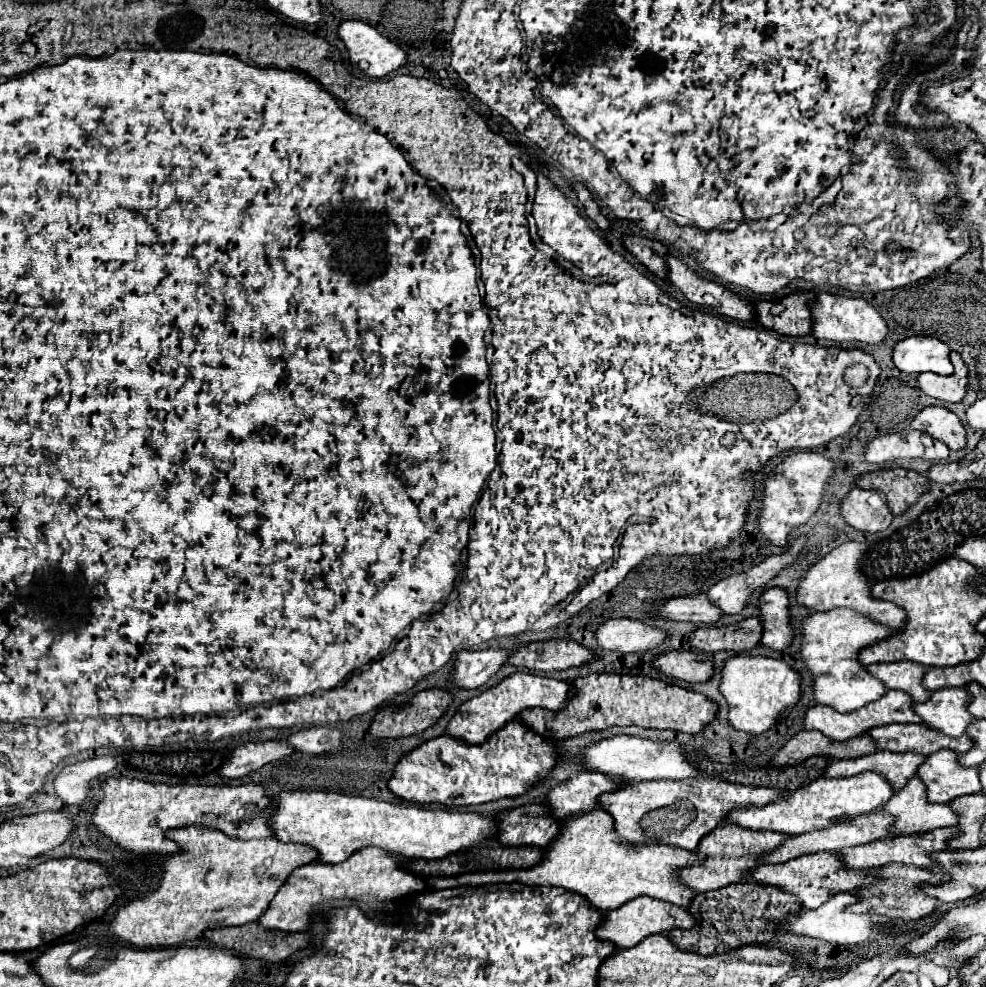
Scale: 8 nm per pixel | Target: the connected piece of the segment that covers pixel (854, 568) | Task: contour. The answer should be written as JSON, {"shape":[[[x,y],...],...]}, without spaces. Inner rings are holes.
{"shape":[[[846,542],[846,544],[838,546],[836,550],[832,550],[826,558],[816,562],[808,570],[806,578],[800,582],[800,588],[796,592],[796,600],[816,612],[826,612],[832,608],[852,608],[852,610],[858,610],[858,612],[870,616],[876,622],[882,622],[884,626],[890,626],[890,628],[904,626],[906,612],[900,606],[896,606],[894,602],[878,600],[872,596],[874,580],[868,580],[858,570],[858,566],[862,566],[862,550],[866,550],[864,542]]]}

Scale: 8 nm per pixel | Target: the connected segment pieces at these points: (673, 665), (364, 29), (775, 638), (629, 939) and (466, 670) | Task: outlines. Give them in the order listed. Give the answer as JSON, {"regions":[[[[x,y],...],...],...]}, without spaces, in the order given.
{"regions":[[[[670,652],[654,660],[654,666],[670,678],[684,682],[706,682],[714,674],[712,660],[702,652]]],[[[342,22],[338,34],[348,48],[352,66],[360,68],[372,78],[384,78],[390,72],[408,64],[406,52],[366,22]]],[[[768,588],[760,596],[760,622],[764,626],[762,646],[784,650],[792,644],[794,628],[790,624],[790,600],[786,590]]],[[[640,896],[640,898],[634,898],[634,902],[626,902],[618,910],[606,912],[606,920],[596,930],[598,932],[596,938],[610,940],[616,948],[622,950],[622,948],[636,946],[638,942],[642,942],[644,938],[648,938],[652,934],[666,934],[666,932],[670,932],[674,928],[690,930],[694,924],[696,924],[696,918],[688,910],[678,908],[674,904],[668,904],[668,902],[662,902],[662,900]]],[[[482,650],[482,652],[460,652],[454,664],[454,682],[460,688],[484,686],[510,658],[512,650]]]]}

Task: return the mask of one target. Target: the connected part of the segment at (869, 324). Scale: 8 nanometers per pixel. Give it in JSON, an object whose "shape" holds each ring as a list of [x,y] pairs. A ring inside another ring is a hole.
{"shape":[[[818,292],[812,318],[814,318],[814,330],[812,330],[814,338],[826,338],[826,340],[834,340],[840,344],[860,342],[866,346],[876,346],[876,344],[882,344],[888,334],[886,320],[864,298],[850,298],[850,296]]]}

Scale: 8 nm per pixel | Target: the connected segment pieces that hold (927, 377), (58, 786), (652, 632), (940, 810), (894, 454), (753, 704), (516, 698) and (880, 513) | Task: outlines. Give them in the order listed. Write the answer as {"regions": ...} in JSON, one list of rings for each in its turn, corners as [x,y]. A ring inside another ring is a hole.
{"regions":[[[[952,352],[950,360],[954,364],[952,376],[940,376],[940,374],[926,372],[926,374],[918,374],[918,384],[932,398],[946,400],[946,402],[962,402],[968,392],[968,384],[966,384],[968,368],[958,352]]],[[[96,756],[94,760],[76,762],[72,766],[66,766],[54,780],[56,794],[66,804],[82,804],[92,788],[92,780],[106,776],[118,766],[118,758],[114,756]]],[[[614,618],[602,624],[596,630],[598,646],[612,652],[632,654],[632,652],[648,652],[658,648],[670,634],[662,628],[644,624],[640,620]]],[[[914,776],[906,788],[898,790],[898,794],[888,800],[884,812],[896,816],[894,830],[898,834],[920,834],[958,824],[958,816],[950,804],[928,802],[926,784],[918,776]]],[[[918,430],[880,436],[872,440],[866,448],[866,458],[872,464],[890,462],[898,458],[908,458],[908,460],[922,458],[928,462],[936,462],[936,460],[946,460],[948,454],[950,454],[950,448],[944,442],[934,440],[932,436]]],[[[734,656],[726,662],[722,670],[720,692],[730,706],[730,724],[736,730],[762,734],[776,726],[800,700],[800,674],[792,670],[784,660],[764,658],[764,656]]],[[[516,672],[502,680],[498,686],[482,692],[480,696],[464,702],[460,710],[454,714],[454,718],[448,724],[446,734],[460,738],[468,744],[482,744],[486,742],[496,730],[506,726],[510,720],[514,720],[522,710],[526,708],[546,708],[546,710],[562,710],[566,702],[576,694],[574,686],[570,682],[554,680],[554,678],[542,678],[526,672]]],[[[854,488],[846,500],[842,502],[842,516],[844,520],[854,526],[856,530],[864,530],[864,532],[882,532],[890,526],[892,522],[892,512],[890,508],[884,504],[880,510],[874,510],[868,504],[868,498],[872,496],[872,492]]]]}

